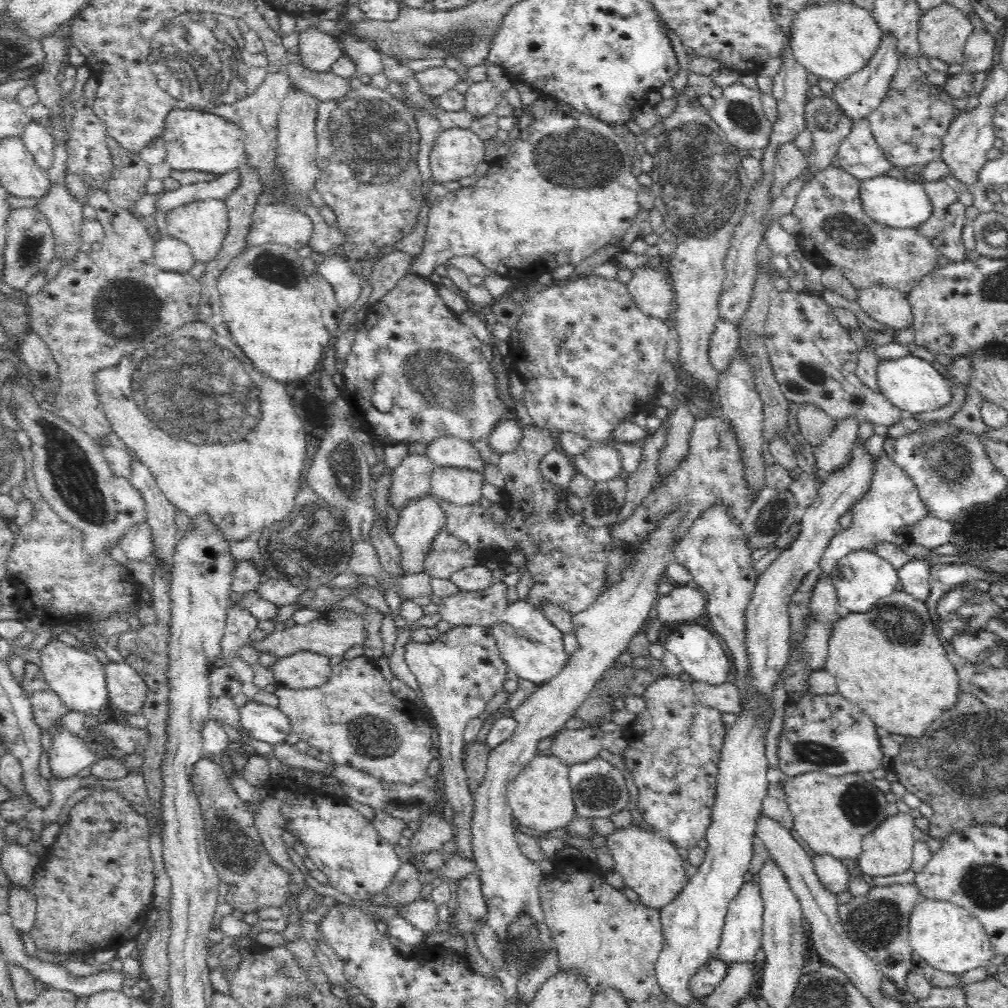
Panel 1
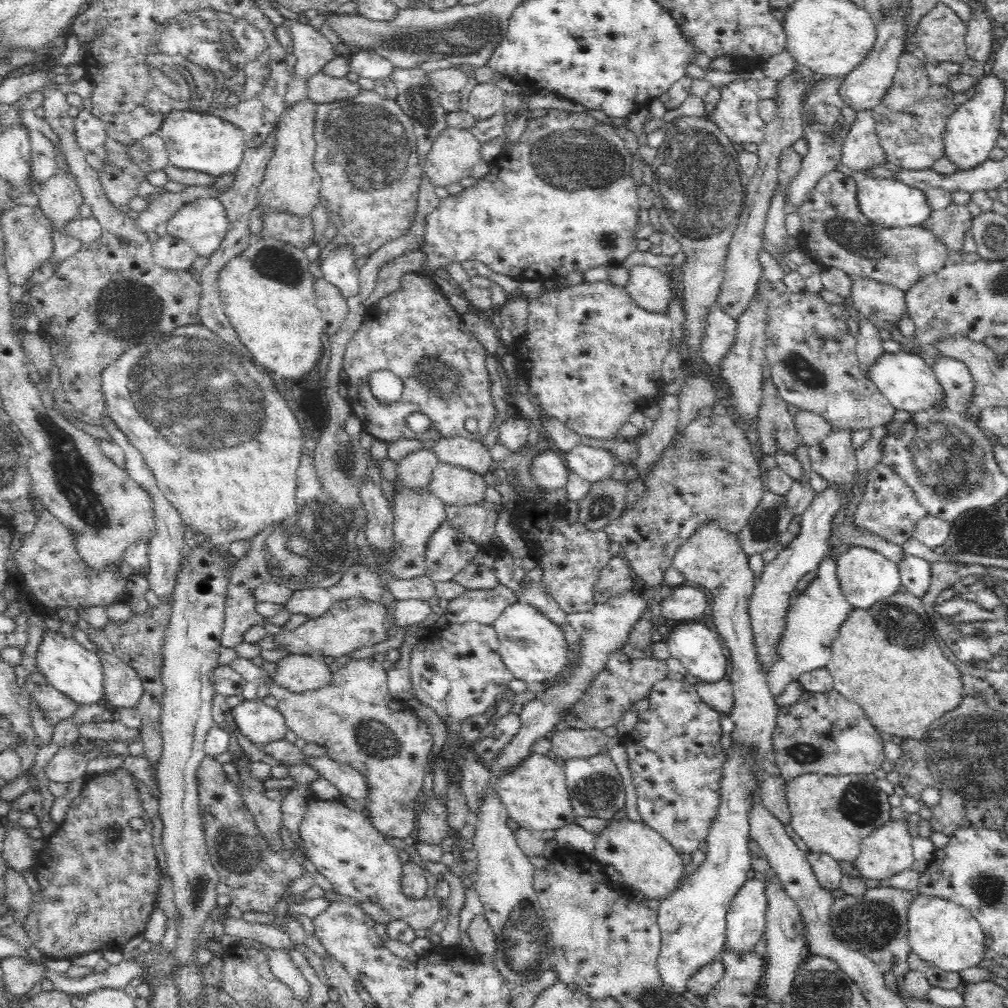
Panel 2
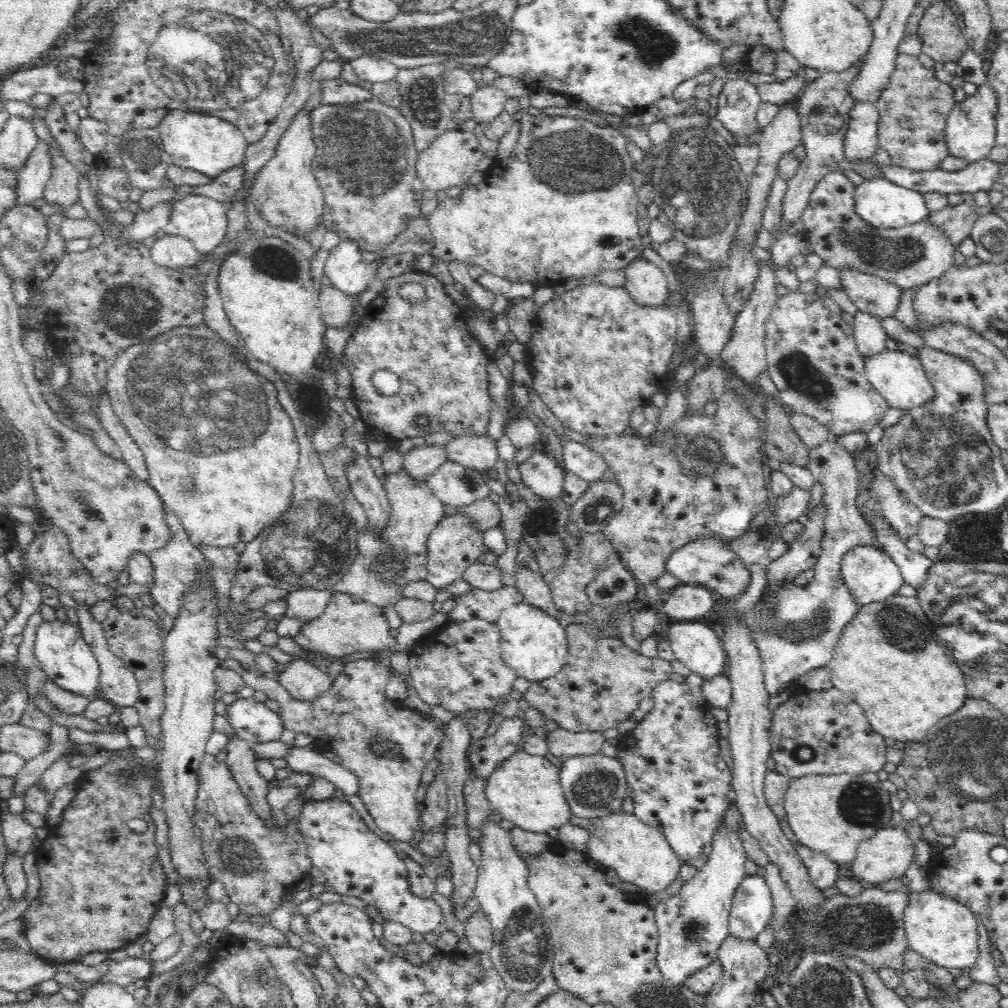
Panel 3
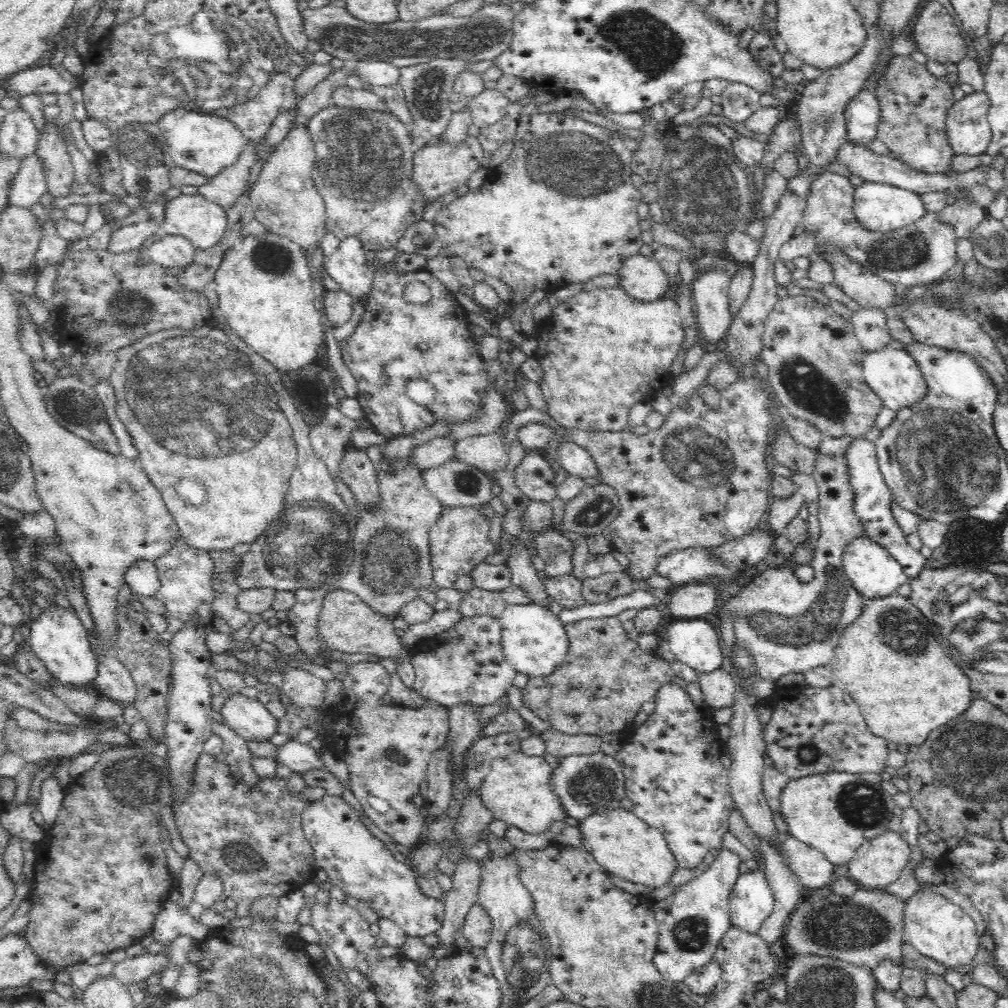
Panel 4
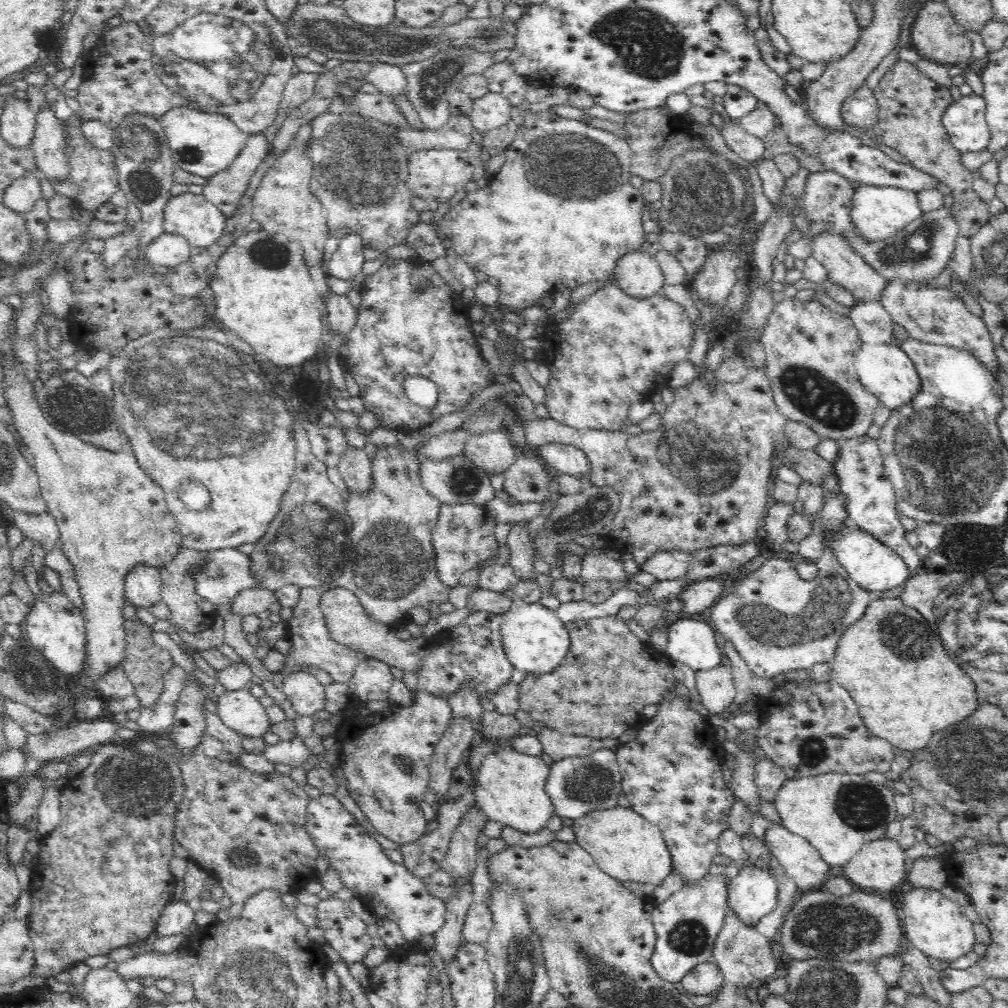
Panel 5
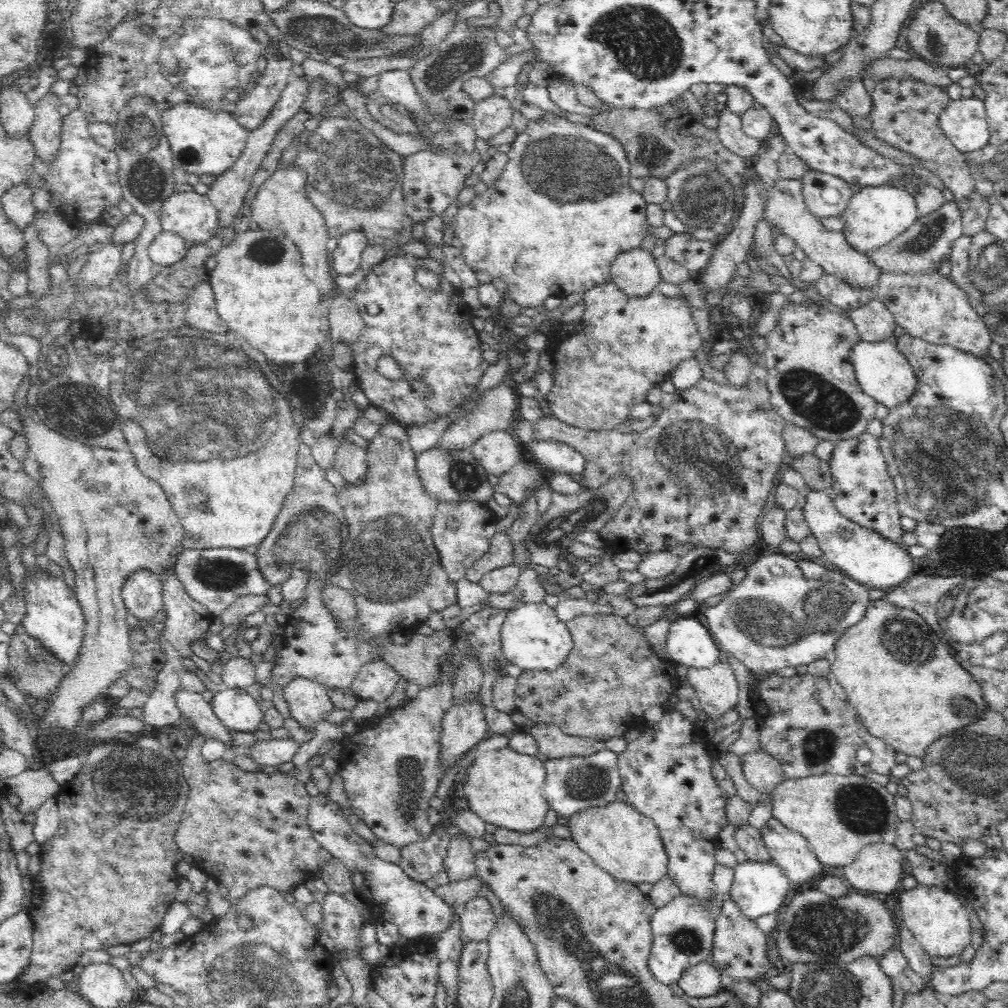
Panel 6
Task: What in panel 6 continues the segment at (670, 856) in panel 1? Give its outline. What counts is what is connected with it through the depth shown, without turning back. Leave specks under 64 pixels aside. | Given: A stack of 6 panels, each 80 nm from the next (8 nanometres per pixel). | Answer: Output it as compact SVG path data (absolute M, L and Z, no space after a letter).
M614 800L607 806L596 806L568 818L571 838L588 855L616 880L654 884L667 875L668 855L654 821L628 802Z

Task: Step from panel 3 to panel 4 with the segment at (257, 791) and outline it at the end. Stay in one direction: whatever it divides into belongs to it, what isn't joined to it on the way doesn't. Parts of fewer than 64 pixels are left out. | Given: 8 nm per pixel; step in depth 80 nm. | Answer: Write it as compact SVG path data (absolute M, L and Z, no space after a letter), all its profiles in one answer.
M215 719L211 730L214 736L218 736L223 741L223 752L227 755L226 762L231 766L235 776L258 789L259 776L250 763L253 755L247 748L247 741L223 722Z

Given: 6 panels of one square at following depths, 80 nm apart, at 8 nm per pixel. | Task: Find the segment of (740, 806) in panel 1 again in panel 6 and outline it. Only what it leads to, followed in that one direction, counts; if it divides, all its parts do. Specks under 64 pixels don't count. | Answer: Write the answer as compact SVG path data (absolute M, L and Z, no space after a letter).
M716 894L709 907L700 905L694 897L678 895L671 903L657 908L652 915L652 947L648 955L647 965L652 975L660 983L670 986L680 980L680 976L688 966L694 966L706 960L713 948L713 934L716 918L720 914L722 896Z

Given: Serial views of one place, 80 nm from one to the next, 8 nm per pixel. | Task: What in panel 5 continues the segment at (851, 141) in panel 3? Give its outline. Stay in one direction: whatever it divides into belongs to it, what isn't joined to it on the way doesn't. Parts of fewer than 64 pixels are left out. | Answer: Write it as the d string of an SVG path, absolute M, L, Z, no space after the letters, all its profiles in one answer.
M864 84L856 90L853 95L848 96L842 102L843 119L848 124L852 124L859 131L864 126L873 126L876 124L876 114L878 114L878 103L873 90Z

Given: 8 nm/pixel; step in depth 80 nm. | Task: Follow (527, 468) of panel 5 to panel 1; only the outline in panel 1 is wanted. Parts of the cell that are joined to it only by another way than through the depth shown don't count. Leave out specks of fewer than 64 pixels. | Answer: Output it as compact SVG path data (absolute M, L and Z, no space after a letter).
M559 449L544 454L538 467L544 481L558 487L567 487L572 477L577 474L573 462L571 462L571 456Z

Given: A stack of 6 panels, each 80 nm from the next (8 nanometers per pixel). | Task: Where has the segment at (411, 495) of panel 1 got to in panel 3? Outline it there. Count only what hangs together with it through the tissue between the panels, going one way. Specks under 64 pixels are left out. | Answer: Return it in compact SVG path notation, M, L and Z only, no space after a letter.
M424 440L420 446L414 447L404 454L403 470L412 478L425 481L444 462L448 462L445 445L429 444L427 440Z

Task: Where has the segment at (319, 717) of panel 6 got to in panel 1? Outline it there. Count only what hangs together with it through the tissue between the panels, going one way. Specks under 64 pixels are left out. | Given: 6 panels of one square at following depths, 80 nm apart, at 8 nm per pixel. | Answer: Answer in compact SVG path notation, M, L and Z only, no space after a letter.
M300 651L277 660L273 676L278 686L306 690L324 686L332 676L328 657L312 651Z

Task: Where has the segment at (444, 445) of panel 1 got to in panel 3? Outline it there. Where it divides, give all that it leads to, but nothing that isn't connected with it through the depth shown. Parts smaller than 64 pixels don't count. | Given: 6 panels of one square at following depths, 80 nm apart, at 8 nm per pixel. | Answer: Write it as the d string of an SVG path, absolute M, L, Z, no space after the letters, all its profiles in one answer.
M459 435L445 444L448 461L480 471L493 474L494 466L500 455L496 449L496 439L488 435Z

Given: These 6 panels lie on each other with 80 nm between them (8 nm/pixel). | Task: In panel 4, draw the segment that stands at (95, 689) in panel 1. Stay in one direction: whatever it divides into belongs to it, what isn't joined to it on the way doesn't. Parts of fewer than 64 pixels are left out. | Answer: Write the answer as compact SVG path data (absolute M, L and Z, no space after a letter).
M50 600L49 605L41 610L37 617L28 619L28 624L24 626L31 650L44 663L50 674L61 682L61 685L78 686L78 688L94 685L98 662L92 650L87 628L76 611L72 606L63 607L54 600Z

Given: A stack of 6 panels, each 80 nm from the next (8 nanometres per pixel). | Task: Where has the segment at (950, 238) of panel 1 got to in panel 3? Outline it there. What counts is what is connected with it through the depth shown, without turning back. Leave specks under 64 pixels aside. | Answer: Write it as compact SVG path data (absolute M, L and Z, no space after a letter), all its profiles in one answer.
M964 202L957 206L949 205L931 215L932 225L942 229L952 239L952 245L957 248L965 238L971 237L980 211L982 210L968 206Z

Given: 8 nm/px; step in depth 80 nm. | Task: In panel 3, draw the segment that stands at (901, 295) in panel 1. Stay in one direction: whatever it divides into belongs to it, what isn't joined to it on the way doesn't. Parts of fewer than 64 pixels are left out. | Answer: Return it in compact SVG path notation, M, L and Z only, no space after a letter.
M847 267L840 271L840 288L859 310L870 312L878 319L892 316L898 308L902 289L883 278Z

